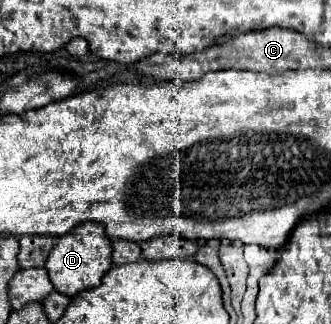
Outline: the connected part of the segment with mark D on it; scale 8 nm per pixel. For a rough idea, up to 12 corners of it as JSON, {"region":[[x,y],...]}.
{"region":[[84,221],[46,259],[54,289],[74,297],[112,267],[104,227]]}

